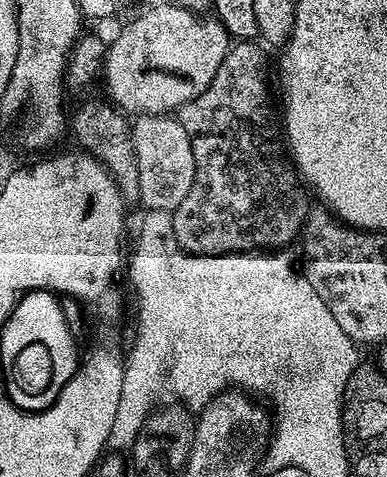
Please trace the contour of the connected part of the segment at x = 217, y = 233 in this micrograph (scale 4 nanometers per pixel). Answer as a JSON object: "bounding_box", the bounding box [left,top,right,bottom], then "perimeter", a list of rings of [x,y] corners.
{"bounding_box":[171,41,309,255],"perimeter":[[[255,41],[236,42],[228,51],[221,69],[217,71],[211,85],[205,89],[205,93],[201,93],[193,101],[186,103],[177,112],[177,118],[185,125],[193,145],[195,180],[193,189],[189,189],[189,197],[185,197],[185,201],[181,201],[181,205],[171,215],[171,220],[175,240],[178,241],[179,247],[190,255],[234,255],[253,253],[262,249],[283,249],[286,243],[291,242],[294,238],[296,240],[300,236],[309,214],[309,206],[307,207],[307,201],[303,197],[304,188],[301,186],[301,180],[290,158],[285,154],[280,128],[277,126],[276,120],[275,123],[271,120],[271,99],[267,96],[267,59],[257,44],[258,42]]]}

